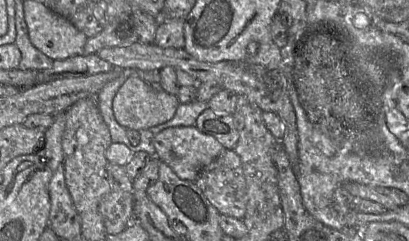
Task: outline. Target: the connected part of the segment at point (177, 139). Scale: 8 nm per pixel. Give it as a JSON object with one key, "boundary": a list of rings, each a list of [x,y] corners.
{"boundary":[[[194,126],[162,130],[152,139],[157,157],[182,180],[195,182],[200,172],[225,148],[211,135]]]}

